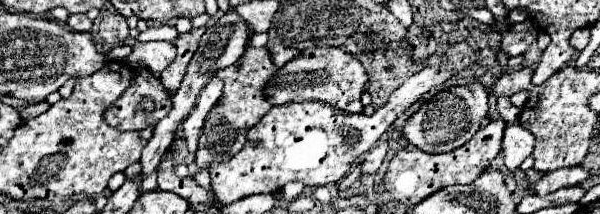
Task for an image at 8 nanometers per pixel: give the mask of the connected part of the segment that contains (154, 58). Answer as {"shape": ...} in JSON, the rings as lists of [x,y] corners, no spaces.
{"shape":[[[128,37],[115,46],[122,45],[133,46],[131,56],[125,60],[131,68],[135,68],[137,64],[143,64],[153,74],[161,74],[167,68],[167,64],[173,62],[173,56],[177,54],[173,44],[169,44],[169,42],[145,42],[145,44],[141,44],[136,39]]]}

